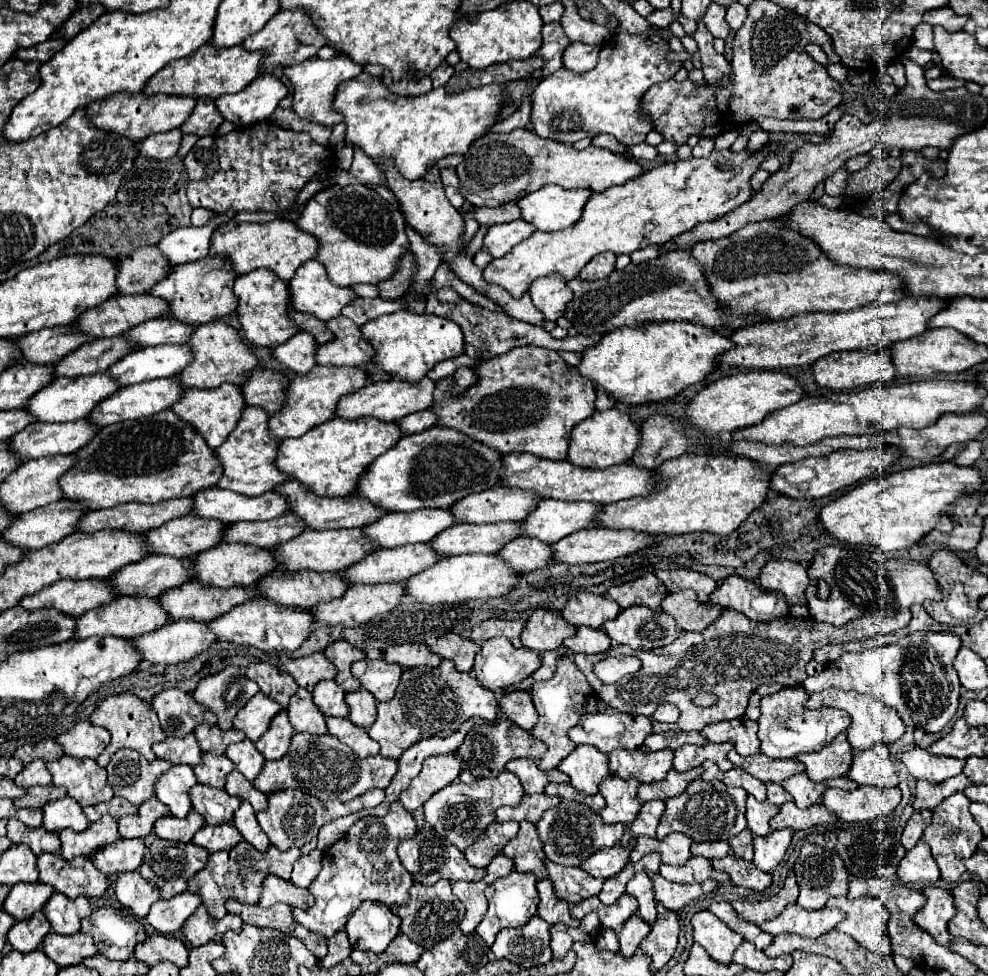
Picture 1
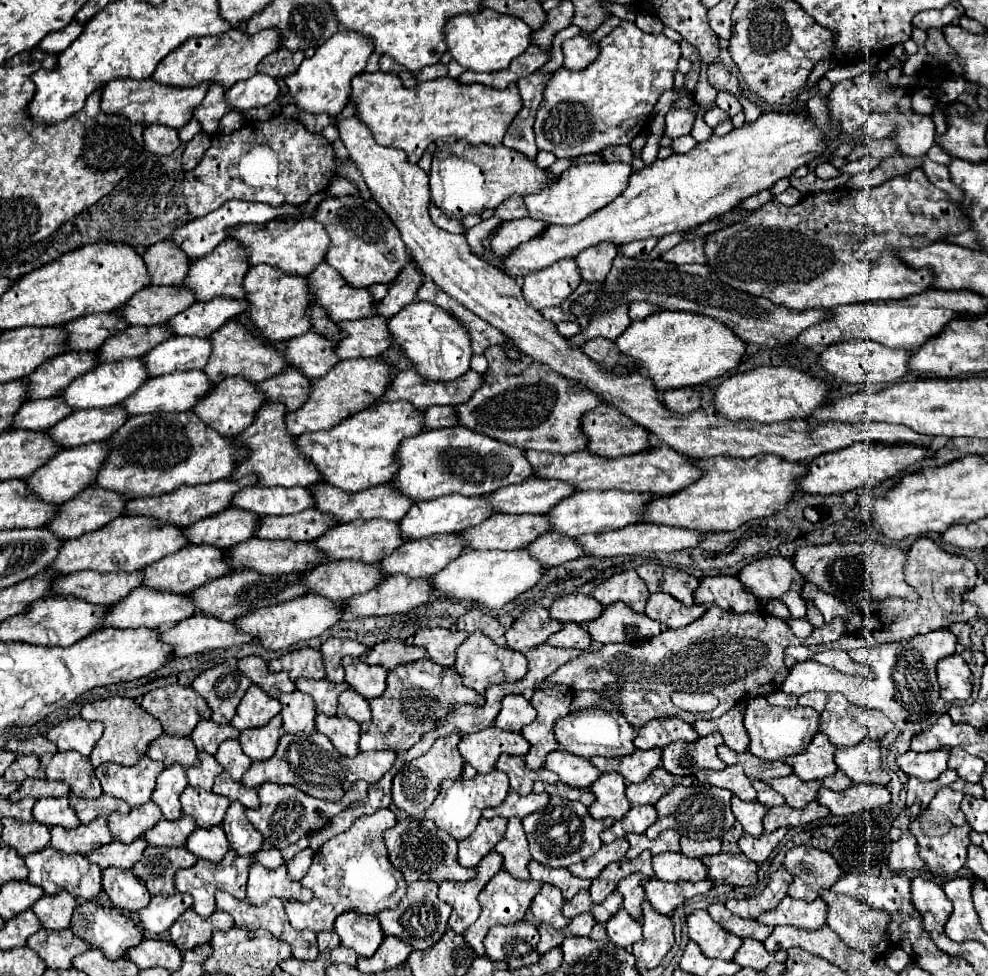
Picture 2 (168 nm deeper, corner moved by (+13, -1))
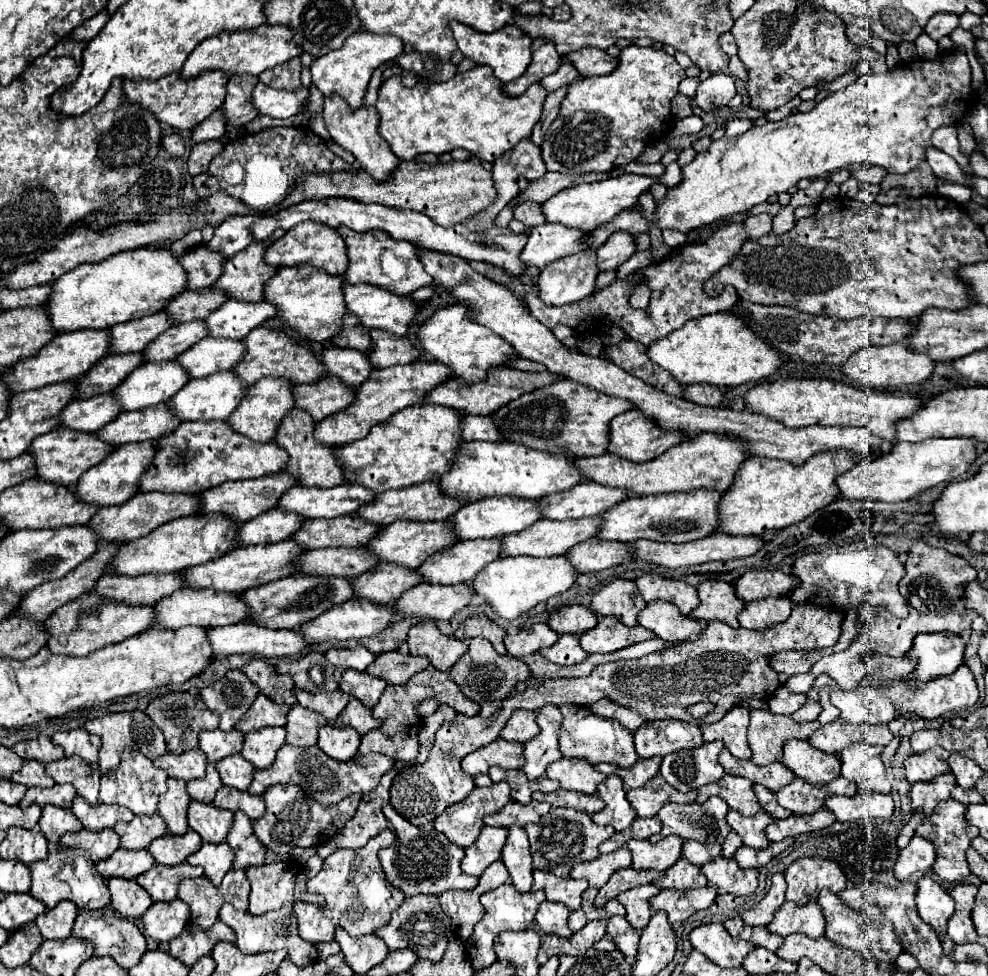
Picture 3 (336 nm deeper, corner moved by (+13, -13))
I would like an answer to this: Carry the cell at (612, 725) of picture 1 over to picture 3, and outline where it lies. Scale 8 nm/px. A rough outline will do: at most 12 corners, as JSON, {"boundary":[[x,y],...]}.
{"boundary":[[562,704],[562,756],[634,766],[632,732]]}

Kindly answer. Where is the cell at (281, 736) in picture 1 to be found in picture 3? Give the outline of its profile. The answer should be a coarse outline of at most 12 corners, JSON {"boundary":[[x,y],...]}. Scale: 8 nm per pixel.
{"boundary":[[282,726],[244,738],[242,756],[254,768],[272,766],[284,746]]}

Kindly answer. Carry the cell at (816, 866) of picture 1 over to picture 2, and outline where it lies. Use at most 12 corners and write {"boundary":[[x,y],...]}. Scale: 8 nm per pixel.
{"boundary":[[808,846],[788,850],[794,878],[788,894],[806,902],[842,874],[832,854]]}

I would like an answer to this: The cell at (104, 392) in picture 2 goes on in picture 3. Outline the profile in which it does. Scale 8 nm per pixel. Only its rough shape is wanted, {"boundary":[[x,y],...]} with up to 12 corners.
{"boundary":[[174,360],[146,362],[110,394],[122,410],[166,402],[188,380]]}

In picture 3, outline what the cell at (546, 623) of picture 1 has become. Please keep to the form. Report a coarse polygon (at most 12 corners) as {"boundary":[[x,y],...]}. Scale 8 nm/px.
{"boundary":[[534,624],[506,636],[510,656],[524,658],[554,646],[558,634],[548,624]]}

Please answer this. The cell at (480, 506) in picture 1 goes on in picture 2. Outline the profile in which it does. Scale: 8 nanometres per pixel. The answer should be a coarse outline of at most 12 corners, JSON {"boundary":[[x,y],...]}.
{"boundary":[[536,480],[500,488],[486,498],[500,514],[546,514],[576,488]]}

